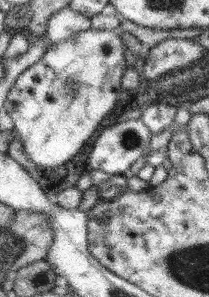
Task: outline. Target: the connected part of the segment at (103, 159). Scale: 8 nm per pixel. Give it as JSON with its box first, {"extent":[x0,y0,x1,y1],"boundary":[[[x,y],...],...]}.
{"extent":[89,119,167,175],"boundary":[[[142,119],[119,121],[112,126],[105,127],[90,150],[89,167],[113,175],[122,175],[138,159],[146,159],[146,162],[153,167],[160,166],[166,160],[167,152],[149,150],[151,135],[150,129],[142,122]]]}

